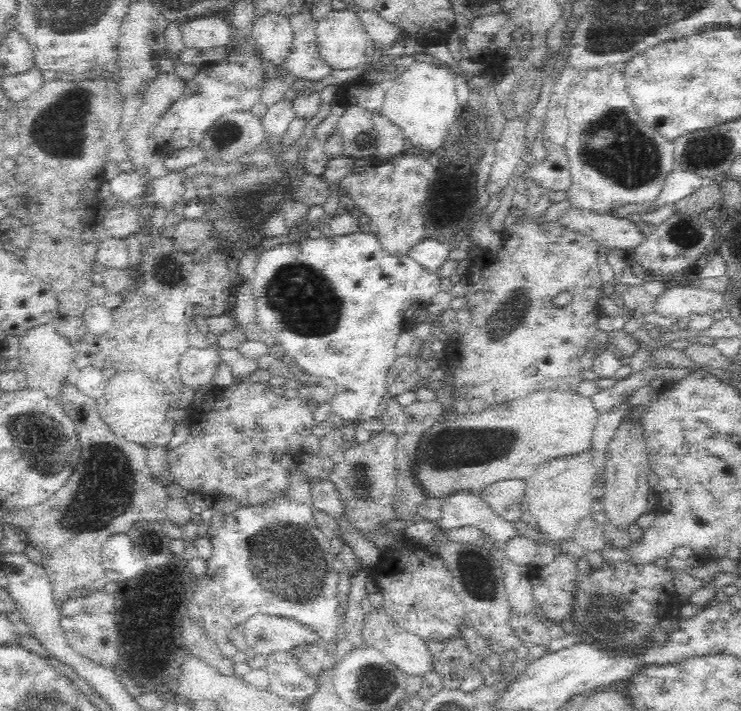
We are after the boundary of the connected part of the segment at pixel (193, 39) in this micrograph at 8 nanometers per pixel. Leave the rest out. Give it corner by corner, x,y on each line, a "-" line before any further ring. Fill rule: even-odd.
200,16
180,24
182,40
190,48
210,50
210,48
226,48
231,40
231,24
228,19

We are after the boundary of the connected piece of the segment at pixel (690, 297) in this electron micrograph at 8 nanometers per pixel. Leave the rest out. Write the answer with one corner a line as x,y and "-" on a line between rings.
680,286
664,293
656,304
656,309
660,310
660,313
676,313
678,316
688,316
689,313
713,315
723,311
725,306
724,293

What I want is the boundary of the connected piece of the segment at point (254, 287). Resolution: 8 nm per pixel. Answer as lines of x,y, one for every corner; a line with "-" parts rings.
354,232
346,236
330,235
328,238
317,235
312,239
306,239
302,242
295,242
285,245
273,247
264,251
257,259
255,276
250,281
251,292
255,297
255,312
260,328
265,332
266,337
271,341
279,344
283,349
288,360
296,363
296,366
306,374
314,377
324,377
334,382
336,393
331,400
332,413
335,413
345,423
358,423
369,421
382,417
386,414
387,406
391,401
388,389
386,389
385,381
386,373
394,361
397,360
396,345
403,330
410,328
410,324
414,322
415,313
424,312
425,308
430,304
431,298
438,293
439,283
438,276
427,272
423,266
412,260
409,255
392,256
386,252
378,242
376,236
372,233

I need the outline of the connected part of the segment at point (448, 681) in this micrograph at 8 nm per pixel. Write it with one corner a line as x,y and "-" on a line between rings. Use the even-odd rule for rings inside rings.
445,641
445,649
439,653
433,664
433,670
438,673
444,684
444,689
458,690
462,686
464,674
473,664
470,653
464,648
462,641

